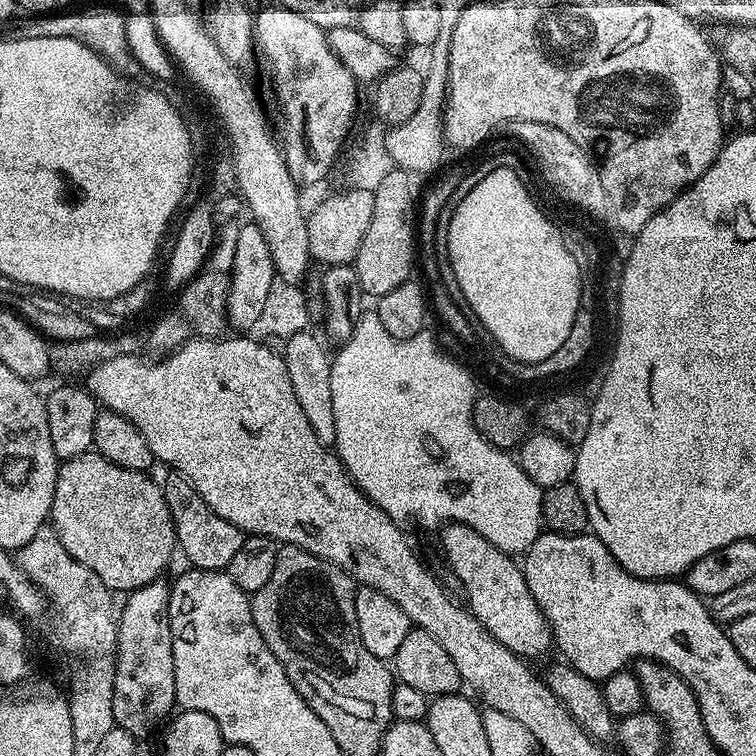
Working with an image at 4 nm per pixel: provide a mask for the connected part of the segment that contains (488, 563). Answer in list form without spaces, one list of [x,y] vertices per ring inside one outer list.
[[[445,524],[439,529],[440,548],[448,559],[447,567],[458,576],[469,595],[468,611],[502,642],[513,654],[529,662],[553,651],[552,629],[544,619],[530,586],[526,586],[524,569],[516,564],[509,553],[498,550],[478,530],[470,530],[465,524]]]

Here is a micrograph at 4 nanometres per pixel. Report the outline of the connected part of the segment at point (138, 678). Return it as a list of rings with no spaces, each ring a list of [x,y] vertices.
[[[163,579],[127,593],[116,626],[116,673],[114,674],[114,725],[128,736],[148,738],[177,707],[174,690],[174,642],[168,621],[169,585]]]

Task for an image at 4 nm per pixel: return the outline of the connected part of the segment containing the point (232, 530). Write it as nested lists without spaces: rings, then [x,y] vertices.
[[[168,474],[165,480],[162,480],[166,506],[170,510],[170,518],[174,522],[176,531],[176,543],[179,551],[184,552],[184,556],[189,560],[192,568],[205,568],[206,570],[224,570],[227,569],[230,558],[238,554],[238,549],[242,546],[245,533],[240,531],[238,526],[226,522],[210,506],[206,506],[204,497],[186,482],[186,478],[175,474]]]

